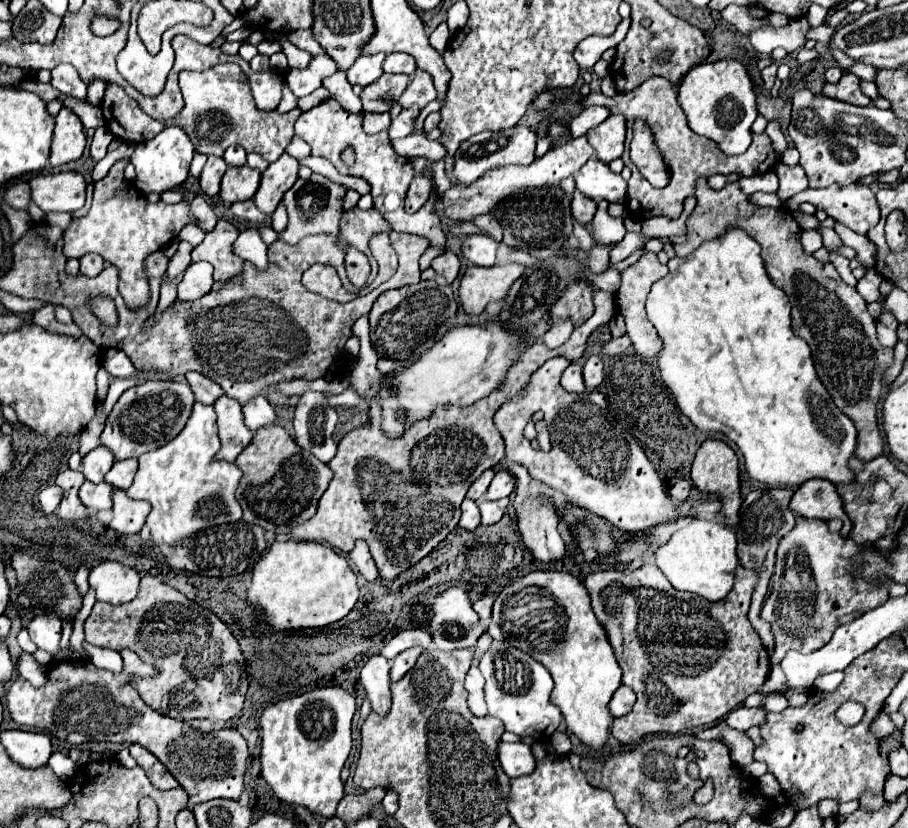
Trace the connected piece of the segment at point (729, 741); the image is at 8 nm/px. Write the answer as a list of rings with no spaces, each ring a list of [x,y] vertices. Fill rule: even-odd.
[[[719,722],[711,728],[699,730],[695,736],[703,738],[703,740],[713,740],[715,738],[715,740],[721,740],[723,744],[727,744],[727,748],[731,752],[731,760],[737,766],[747,766],[747,764],[753,762],[753,752],[755,752],[753,740],[745,732],[729,728],[725,722]]]

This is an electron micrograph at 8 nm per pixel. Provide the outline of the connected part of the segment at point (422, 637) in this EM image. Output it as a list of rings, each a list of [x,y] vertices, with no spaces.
[[[411,628],[411,630],[401,630],[399,634],[395,634],[387,644],[385,648],[381,650],[381,654],[391,660],[395,658],[399,652],[407,650],[407,648],[413,648],[413,646],[423,646],[427,648],[431,644],[431,634],[421,630],[421,628]]]

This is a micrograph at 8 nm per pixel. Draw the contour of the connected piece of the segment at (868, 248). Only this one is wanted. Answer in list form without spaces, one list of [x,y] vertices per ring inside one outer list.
[[[837,224],[835,226],[835,232],[841,236],[843,244],[845,246],[851,246],[855,252],[857,252],[857,262],[863,266],[863,268],[873,268],[875,262],[877,262],[877,248],[873,242],[867,240],[867,236],[861,236],[861,234],[853,234],[847,226],[843,224]]]

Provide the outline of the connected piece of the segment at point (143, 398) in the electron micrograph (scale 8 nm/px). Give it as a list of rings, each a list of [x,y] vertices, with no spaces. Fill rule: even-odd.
[[[147,380],[139,386],[133,386],[115,402],[101,432],[101,444],[113,452],[115,460],[139,458],[141,454],[171,442],[185,428],[193,404],[195,396],[187,382]]]

